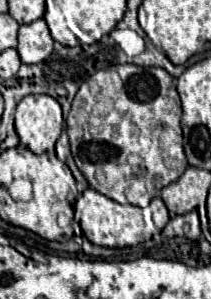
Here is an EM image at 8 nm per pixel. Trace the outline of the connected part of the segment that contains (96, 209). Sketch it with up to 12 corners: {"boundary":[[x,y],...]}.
{"boundary":[[91,187],[77,199],[83,235],[101,247],[133,247],[162,231],[145,208]]}

